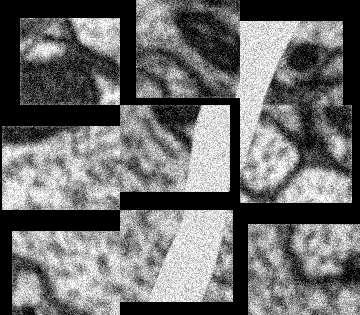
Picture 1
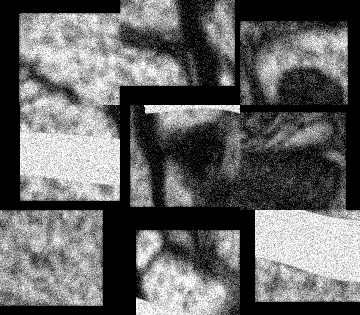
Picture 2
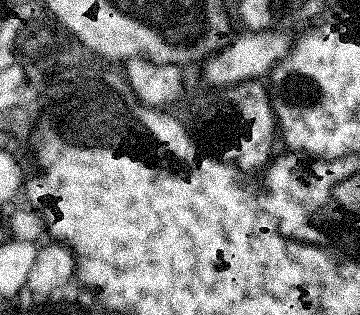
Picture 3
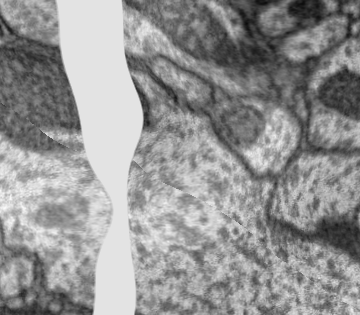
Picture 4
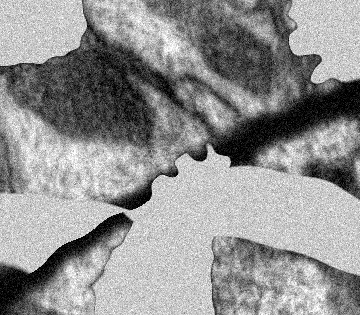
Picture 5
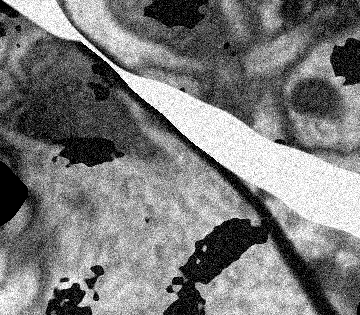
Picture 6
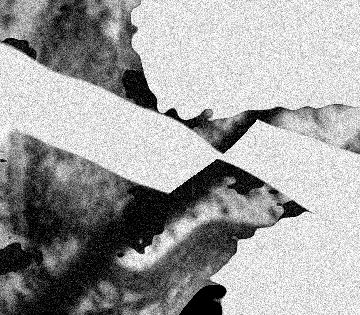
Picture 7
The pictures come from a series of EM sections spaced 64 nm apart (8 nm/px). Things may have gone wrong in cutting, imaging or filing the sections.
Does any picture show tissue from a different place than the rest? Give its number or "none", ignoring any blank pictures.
7

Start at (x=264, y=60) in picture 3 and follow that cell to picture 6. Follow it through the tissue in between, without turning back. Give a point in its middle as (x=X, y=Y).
(x=272, y=59)

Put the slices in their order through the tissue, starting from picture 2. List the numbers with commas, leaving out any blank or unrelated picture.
2, 1, 5, 4, 6, 3

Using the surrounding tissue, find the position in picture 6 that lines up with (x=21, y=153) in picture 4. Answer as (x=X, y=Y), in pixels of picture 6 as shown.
(x=41, y=146)

